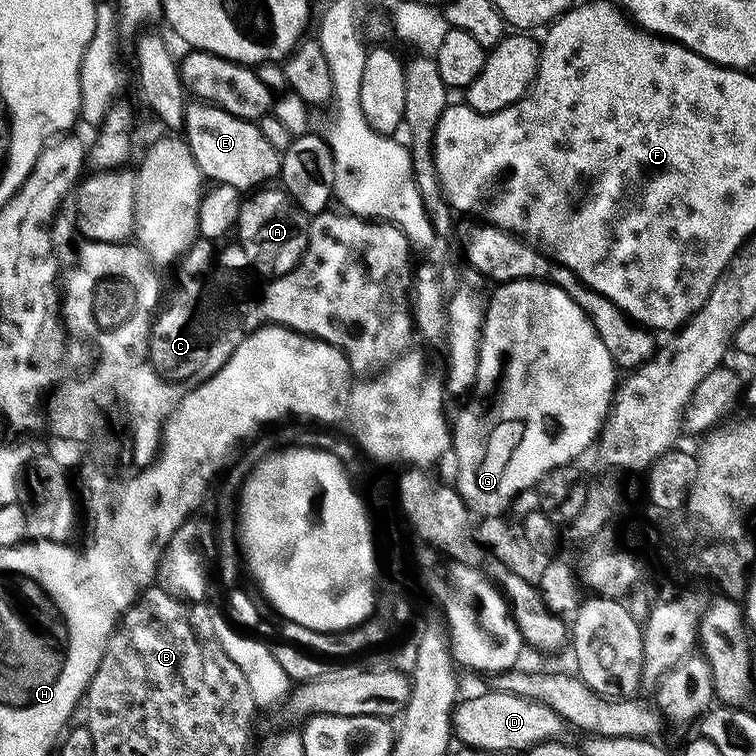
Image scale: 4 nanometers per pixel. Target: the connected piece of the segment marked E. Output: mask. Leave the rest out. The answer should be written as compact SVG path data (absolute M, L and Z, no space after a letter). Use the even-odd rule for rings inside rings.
M193 99L185 103L182 136L188 141L194 162L198 162L200 171L209 181L234 186L240 193L248 194L279 177L282 153L262 138L259 123L234 118L234 114L226 114L226 110L205 100Z

